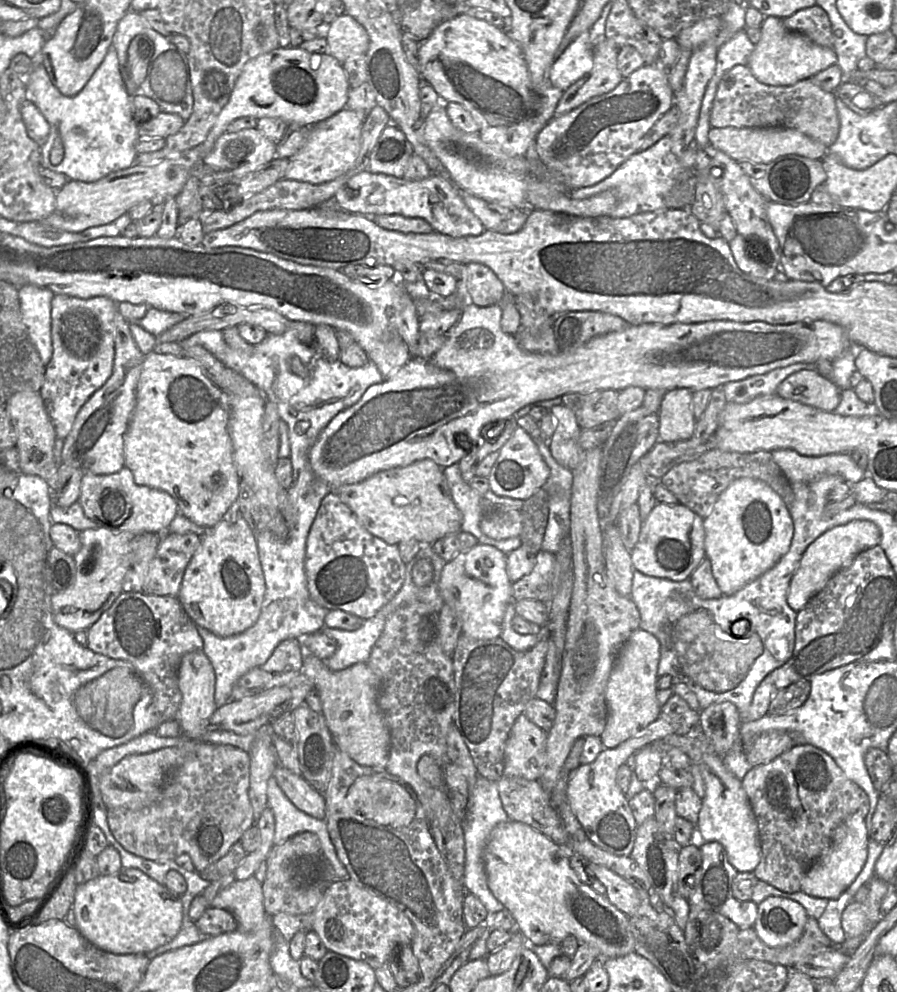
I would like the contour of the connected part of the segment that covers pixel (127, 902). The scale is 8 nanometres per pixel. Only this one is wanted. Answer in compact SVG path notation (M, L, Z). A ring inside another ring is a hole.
M123 868L113 875L98 875L76 886L73 902L75 927L90 943L114 954L146 954L171 941L182 925L181 896L172 893L141 870Z

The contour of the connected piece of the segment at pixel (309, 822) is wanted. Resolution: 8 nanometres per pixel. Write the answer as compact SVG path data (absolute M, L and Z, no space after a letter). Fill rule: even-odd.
M272 776L267 785L268 807L275 818L274 845L280 845L301 833L315 834L321 844L322 856L330 864L336 880L348 878L330 838L325 819L314 818L299 810L284 794Z

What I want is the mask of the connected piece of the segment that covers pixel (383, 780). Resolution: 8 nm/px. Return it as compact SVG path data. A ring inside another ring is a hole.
M376 772L357 778L350 786L346 806L349 810L372 819L380 825L403 827L413 819L420 800L413 795L412 789L388 772Z

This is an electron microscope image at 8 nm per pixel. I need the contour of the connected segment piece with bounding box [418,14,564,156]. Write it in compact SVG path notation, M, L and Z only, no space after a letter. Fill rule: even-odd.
M460 14L440 23L430 36L423 43L419 44L418 51L420 60L419 73L423 81L430 84L444 101L459 103L468 110L479 125L478 134L480 138L485 143L496 145L496 147L499 147L509 156L525 155L531 143L536 140L538 133L554 117L555 108L564 93L564 91L551 85L543 93L537 94L532 88L528 66L519 44L516 43L503 29L468 14Z

